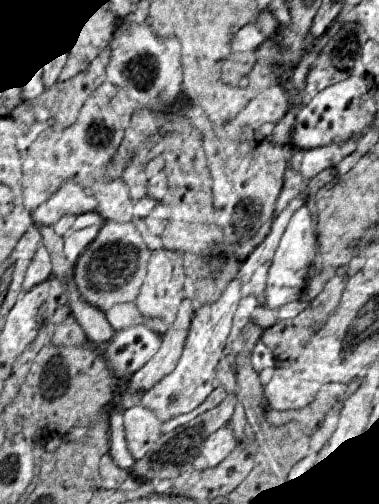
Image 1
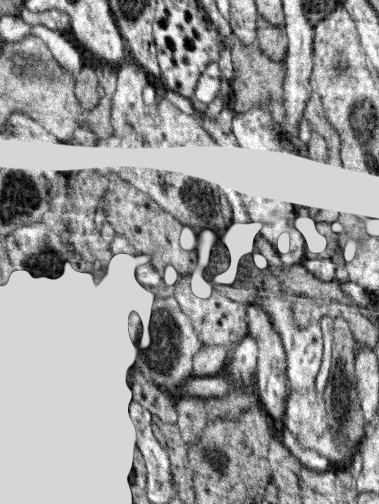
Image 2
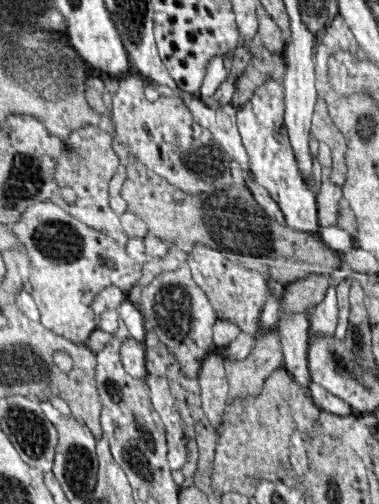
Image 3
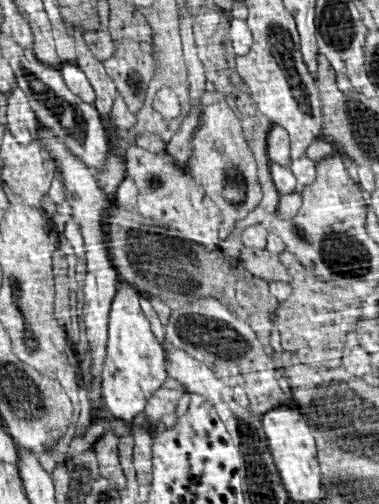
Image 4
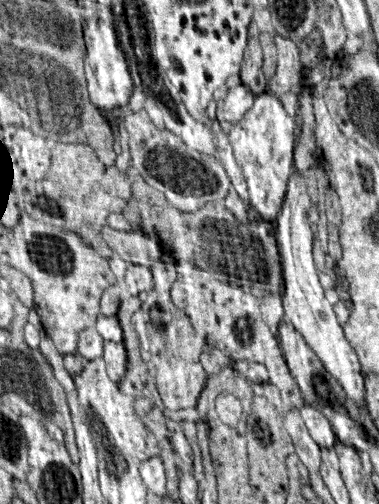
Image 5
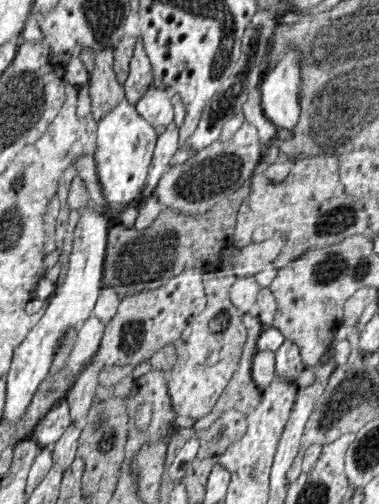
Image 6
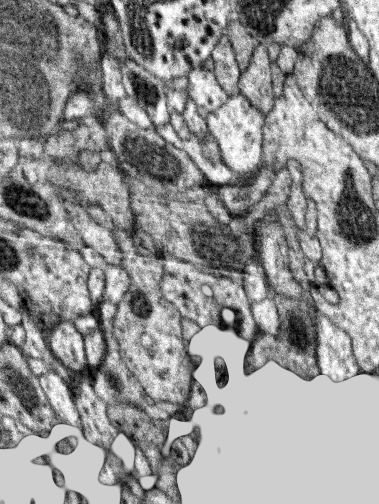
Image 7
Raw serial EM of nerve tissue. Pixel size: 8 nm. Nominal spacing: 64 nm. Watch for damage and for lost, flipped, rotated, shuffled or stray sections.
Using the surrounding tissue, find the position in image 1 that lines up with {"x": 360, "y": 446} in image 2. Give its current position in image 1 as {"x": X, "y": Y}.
{"x": 164, "y": 480}

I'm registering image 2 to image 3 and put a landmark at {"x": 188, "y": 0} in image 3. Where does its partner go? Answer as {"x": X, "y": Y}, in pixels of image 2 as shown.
{"x": 188, "y": 7}

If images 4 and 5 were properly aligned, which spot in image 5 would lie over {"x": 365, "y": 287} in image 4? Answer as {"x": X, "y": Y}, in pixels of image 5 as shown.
{"x": 32, "y": 224}

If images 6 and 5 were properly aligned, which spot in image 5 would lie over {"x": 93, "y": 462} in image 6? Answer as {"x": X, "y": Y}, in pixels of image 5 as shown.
{"x": 275, "y": 459}

